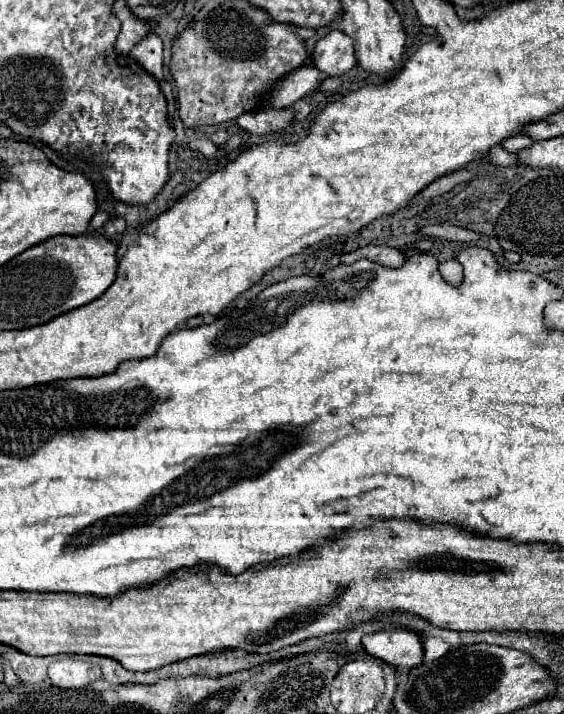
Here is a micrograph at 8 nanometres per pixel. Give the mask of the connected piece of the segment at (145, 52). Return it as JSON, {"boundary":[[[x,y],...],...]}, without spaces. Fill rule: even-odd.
{"boundary":[[[156,32],[146,34],[146,38],[142,38],[134,50],[130,50],[130,56],[136,58],[136,62],[148,70],[148,74],[152,74],[156,80],[162,80],[162,40]]]}

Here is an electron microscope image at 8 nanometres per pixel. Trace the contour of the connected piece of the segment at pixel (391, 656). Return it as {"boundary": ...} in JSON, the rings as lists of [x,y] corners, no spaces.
{"boundary":[[[404,626],[366,634],[362,638],[362,646],[370,656],[376,656],[396,668],[414,668],[422,662],[424,654],[420,636]]]}

